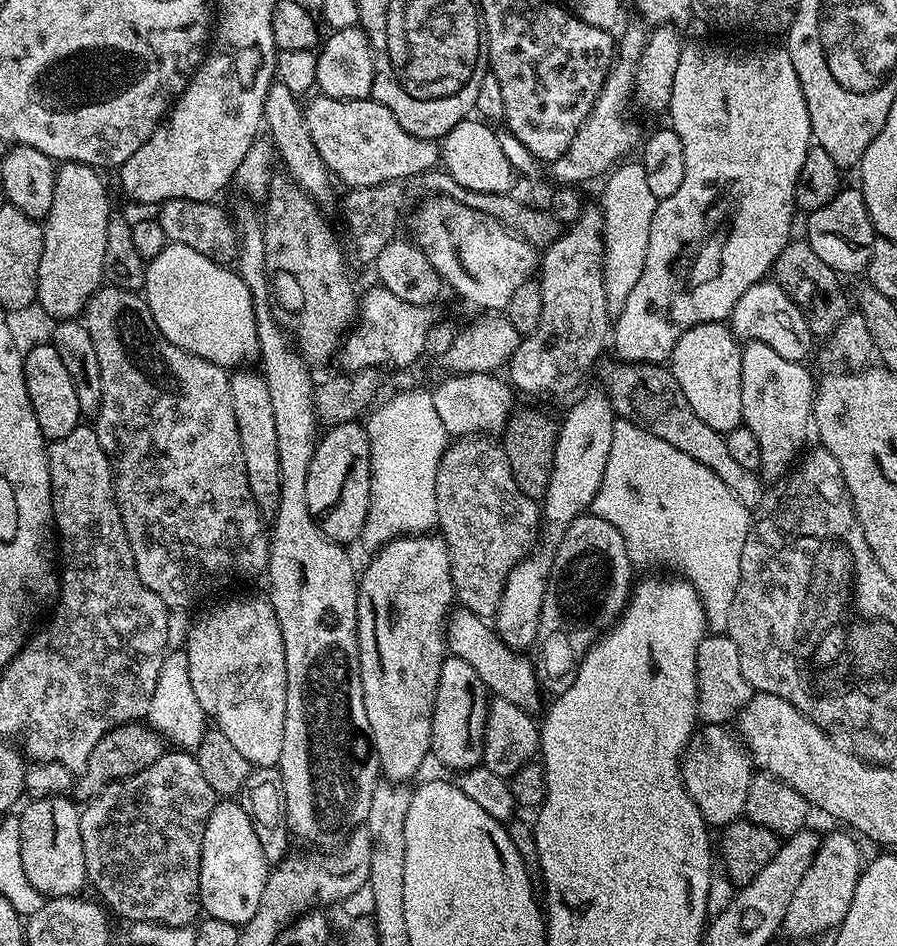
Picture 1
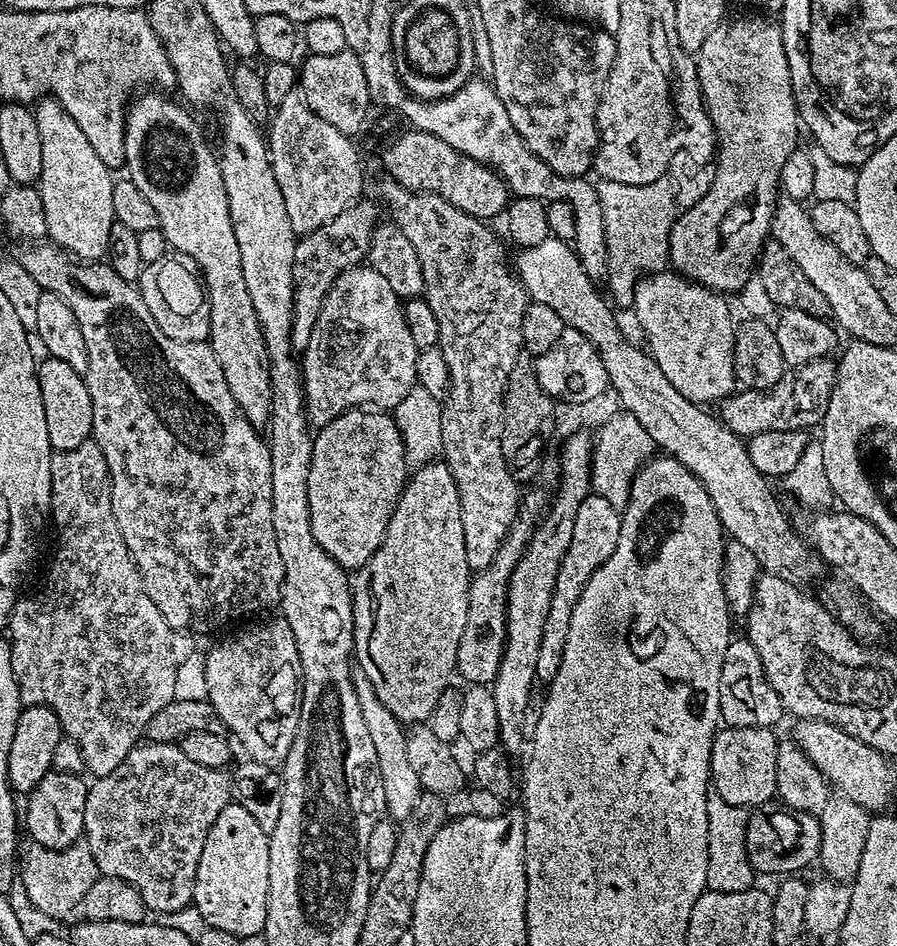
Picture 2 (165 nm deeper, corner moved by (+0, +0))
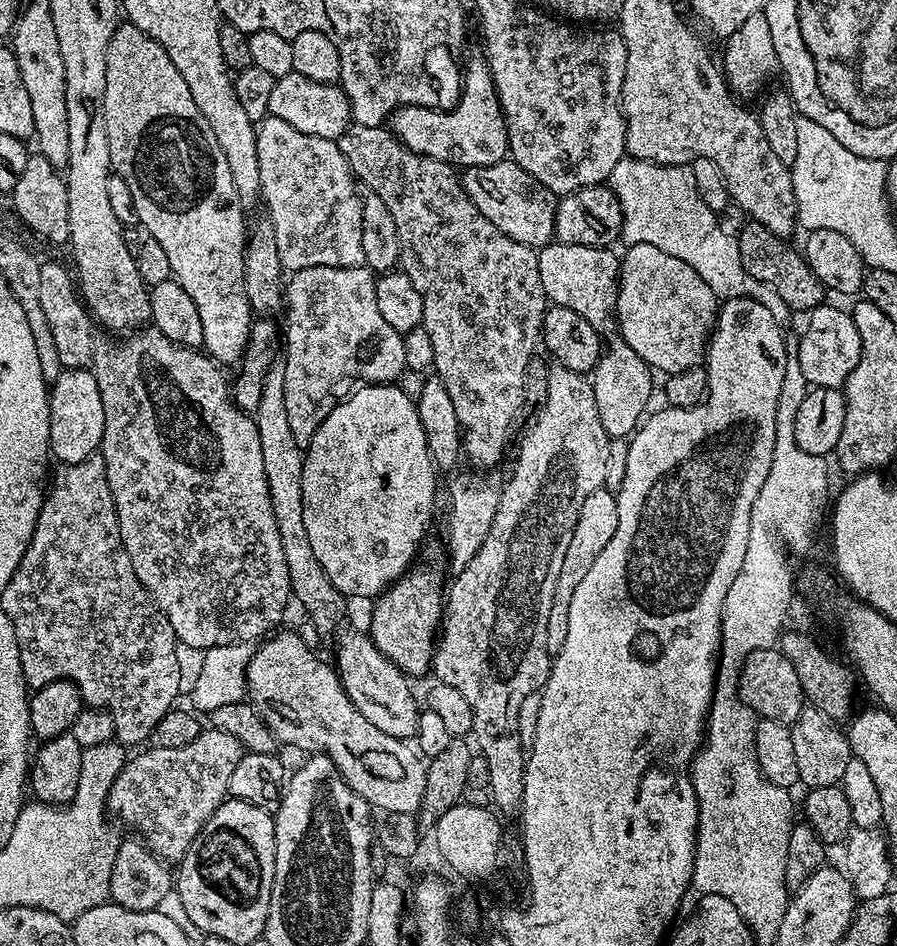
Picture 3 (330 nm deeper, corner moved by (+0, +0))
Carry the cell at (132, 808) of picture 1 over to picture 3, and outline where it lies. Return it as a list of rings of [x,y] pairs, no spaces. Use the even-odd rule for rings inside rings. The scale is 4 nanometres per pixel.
[[[208,726],[194,738],[194,742],[186,742],[186,746],[173,748],[145,747],[136,757],[129,759],[124,769],[114,778],[108,791],[107,811],[113,817],[117,816],[128,828],[133,828],[142,837],[143,843],[148,846],[161,860],[165,862],[179,862],[186,854],[190,842],[210,822],[214,810],[229,799],[228,787],[230,774],[234,774],[234,766],[242,762],[245,751],[242,742],[234,738],[234,734],[225,734],[223,730]]]

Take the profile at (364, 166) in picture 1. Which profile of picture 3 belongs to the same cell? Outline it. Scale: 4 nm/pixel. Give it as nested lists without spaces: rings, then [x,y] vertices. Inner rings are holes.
[[[511,158],[499,160],[490,166],[474,166],[462,172],[462,183],[470,202],[478,206],[478,210],[502,234],[514,238],[514,242],[522,242],[528,248],[537,250],[553,243],[556,235],[557,193],[550,191],[542,182],[538,182],[522,166]]]

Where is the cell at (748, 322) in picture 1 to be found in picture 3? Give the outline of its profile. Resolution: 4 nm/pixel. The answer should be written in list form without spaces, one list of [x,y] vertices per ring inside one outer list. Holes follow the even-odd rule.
[[[821,306],[813,308],[807,317],[808,325],[799,333],[798,362],[809,385],[817,388],[840,388],[854,370],[860,356],[860,335],[847,311]]]

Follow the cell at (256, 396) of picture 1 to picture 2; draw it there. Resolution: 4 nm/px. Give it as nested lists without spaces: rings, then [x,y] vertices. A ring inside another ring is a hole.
[[[140,94],[131,101],[130,107],[126,113],[126,121],[124,123],[124,145],[126,146],[126,154],[124,155],[124,163],[126,165],[127,179],[134,182],[134,186],[138,186],[140,193],[148,199],[150,206],[154,206],[154,214],[158,221],[158,226],[166,234],[169,245],[173,249],[176,248],[181,257],[187,258],[198,269],[199,275],[202,277],[205,289],[208,294],[208,305],[210,306],[210,330],[208,331],[207,343],[212,345],[214,354],[218,358],[218,366],[222,366],[222,374],[226,374],[226,386],[230,386],[230,394],[234,394],[234,402],[238,402],[238,406],[242,410],[242,414],[246,414],[246,418],[253,424],[257,430],[263,429],[271,421],[272,418],[272,379],[270,378],[270,362],[268,361],[268,351],[266,350],[266,342],[262,338],[262,326],[258,324],[258,314],[254,312],[254,302],[250,302],[250,290],[246,290],[246,277],[242,275],[242,253],[238,251],[238,238],[234,238],[234,222],[230,218],[230,202],[226,198],[226,186],[222,178],[222,170],[214,148],[208,145],[208,140],[204,137],[204,132],[200,129],[200,124],[187,112],[189,109],[183,103],[175,104],[172,100],[167,100],[167,95],[156,94],[160,96],[144,96]]]

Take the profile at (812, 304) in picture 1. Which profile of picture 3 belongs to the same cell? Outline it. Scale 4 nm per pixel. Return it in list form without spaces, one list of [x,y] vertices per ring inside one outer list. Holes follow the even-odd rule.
[[[755,222],[745,223],[740,232],[740,241],[736,244],[736,252],[740,255],[740,264],[756,280],[769,284],[776,291],[776,296],[788,308],[796,312],[811,313],[813,308],[825,303],[826,289],[824,283],[812,273],[803,255],[792,248],[787,248],[785,241],[779,236],[770,234],[766,226]]]

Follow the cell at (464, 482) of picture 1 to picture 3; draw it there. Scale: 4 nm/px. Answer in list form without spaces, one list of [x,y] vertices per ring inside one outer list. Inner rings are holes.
[[[353,122],[340,135],[338,143],[355,179],[361,185],[364,183],[363,187],[367,191],[378,194],[378,198],[382,198],[382,202],[386,202],[386,210],[390,210],[390,214],[394,214],[394,226],[398,226],[398,246],[400,247],[399,267],[408,275],[410,282],[414,282],[414,290],[418,290],[418,294],[422,294],[424,303],[422,327],[426,330],[426,334],[430,334],[430,343],[434,346],[435,375],[439,376],[441,382],[446,386],[446,394],[450,394],[450,398],[454,402],[454,411],[458,413],[458,422],[462,429],[463,455],[473,464],[473,466],[471,465],[473,469],[492,468],[504,456],[504,447],[507,446],[508,435],[512,432],[512,419],[519,414],[520,407],[525,407],[524,385],[528,374],[528,363],[537,355],[536,344],[538,348],[542,340],[546,297],[542,281],[539,278],[537,249],[528,248],[522,242],[514,242],[514,238],[502,234],[502,230],[498,230],[498,226],[494,226],[494,222],[490,222],[490,218],[483,216],[478,210],[478,206],[474,206],[474,202],[470,202],[461,177],[453,165],[422,154],[414,154],[387,127],[371,128]]]

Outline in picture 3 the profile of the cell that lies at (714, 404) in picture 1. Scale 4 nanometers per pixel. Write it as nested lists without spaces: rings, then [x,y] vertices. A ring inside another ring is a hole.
[[[629,244],[626,251],[628,253],[623,253],[620,260],[619,292],[617,294],[615,314],[622,338],[629,344],[630,349],[638,354],[638,358],[644,359],[649,367],[657,373],[664,372],[663,374],[671,374],[697,367],[705,359],[712,330],[716,327],[718,297],[712,293],[710,286],[706,286],[706,282],[702,282],[702,278],[698,278],[698,274],[694,270],[690,270],[690,266],[686,266],[686,262],[682,262],[682,258],[674,258],[674,254],[666,254],[666,250],[658,250],[658,246],[646,246],[645,244]]]

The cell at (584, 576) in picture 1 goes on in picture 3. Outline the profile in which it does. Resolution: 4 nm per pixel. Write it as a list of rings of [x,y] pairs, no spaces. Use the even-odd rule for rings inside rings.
[[[607,487],[594,490],[586,502],[582,502],[582,510],[578,510],[578,522],[574,526],[574,534],[570,534],[570,546],[566,549],[562,561],[562,571],[558,573],[558,582],[554,585],[554,602],[550,602],[550,619],[546,621],[546,642],[549,652],[555,654],[562,650],[562,642],[566,642],[566,626],[570,622],[570,598],[574,598],[574,590],[578,590],[582,578],[594,566],[598,554],[606,550],[606,542],[614,538],[614,530],[618,530],[618,502],[616,492]]]

